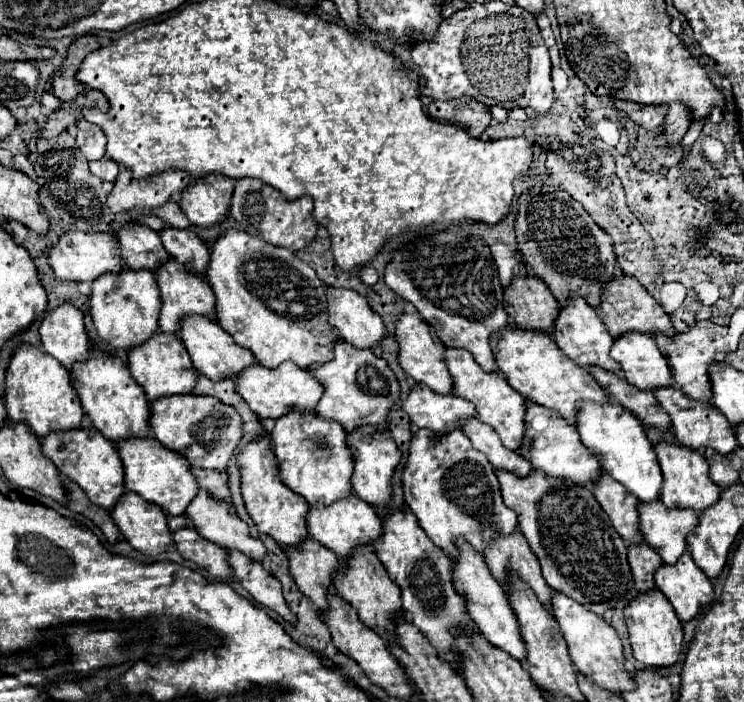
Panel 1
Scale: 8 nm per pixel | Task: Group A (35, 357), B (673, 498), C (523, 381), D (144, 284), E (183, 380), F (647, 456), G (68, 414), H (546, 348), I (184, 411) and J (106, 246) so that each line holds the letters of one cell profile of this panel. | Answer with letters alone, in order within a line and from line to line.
A G
B
C H
D
E
F
I
J

